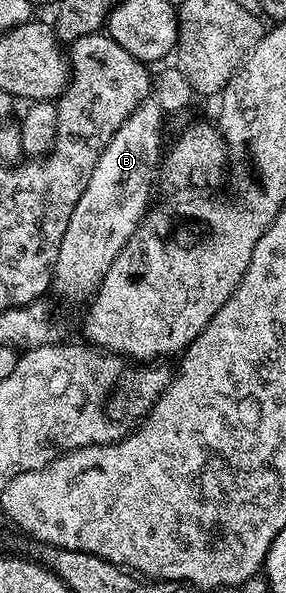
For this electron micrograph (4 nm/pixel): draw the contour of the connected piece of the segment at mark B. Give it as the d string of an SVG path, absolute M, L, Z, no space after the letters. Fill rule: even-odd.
M148 98L140 106L136 106L136 110L126 119L124 126L116 130L108 146L104 146L104 154L100 154L96 167L92 170L92 177L88 180L88 185L84 188L79 201L76 202L68 228L64 232L64 239L60 242L60 252L57 254L51 280L51 291L54 294L57 293L72 300L93 295L102 284L104 274L108 274L112 262L116 262L128 238L132 238L132 234L141 224L142 217L146 215L152 204L150 187L154 184L154 176L156 180L156 173L160 168L160 157L164 152L162 119L164 119L162 108L153 98Z

